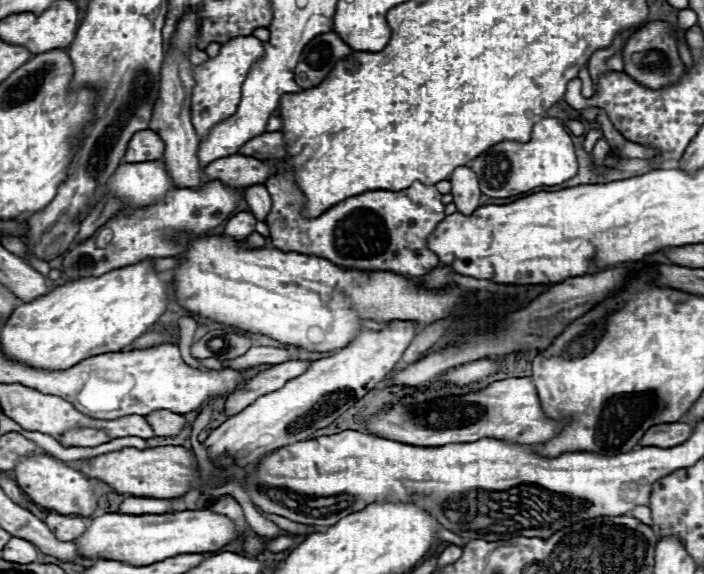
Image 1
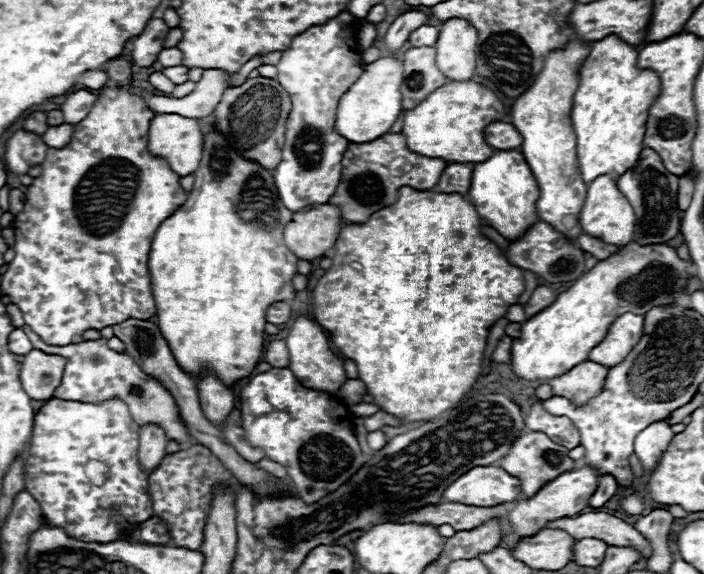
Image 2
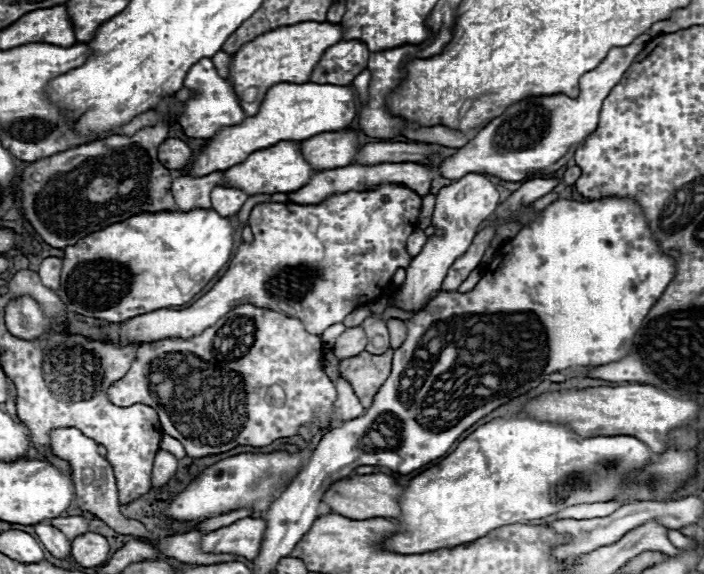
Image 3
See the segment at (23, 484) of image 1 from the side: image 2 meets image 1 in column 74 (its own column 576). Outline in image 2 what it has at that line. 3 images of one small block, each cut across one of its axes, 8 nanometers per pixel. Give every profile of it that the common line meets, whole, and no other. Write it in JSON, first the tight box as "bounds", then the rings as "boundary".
{"bounds":[502,468,598,552],"boundary":[[[576,468],[570,472],[564,472],[562,476],[554,478],[552,482],[544,484],[532,498],[528,500],[520,500],[516,502],[516,506],[508,512],[510,518],[510,532],[502,536],[502,542],[508,546],[508,550],[512,552],[514,546],[522,540],[522,538],[530,538],[534,534],[538,534],[542,528],[546,528],[548,522],[554,522],[562,516],[576,516],[578,512],[582,512],[588,506],[588,498],[590,492],[594,492],[594,488],[598,486],[598,472],[592,468]]]}

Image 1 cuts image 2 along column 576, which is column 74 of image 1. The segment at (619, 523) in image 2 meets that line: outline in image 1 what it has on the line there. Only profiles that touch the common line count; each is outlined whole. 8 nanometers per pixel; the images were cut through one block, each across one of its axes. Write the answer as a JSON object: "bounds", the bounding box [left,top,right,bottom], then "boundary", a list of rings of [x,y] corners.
{"bounds":[48,514,86,540],"boundary":[[[48,514],[48,528],[56,534],[58,540],[76,540],[86,530],[86,520],[82,516],[64,516],[64,514]]]}

